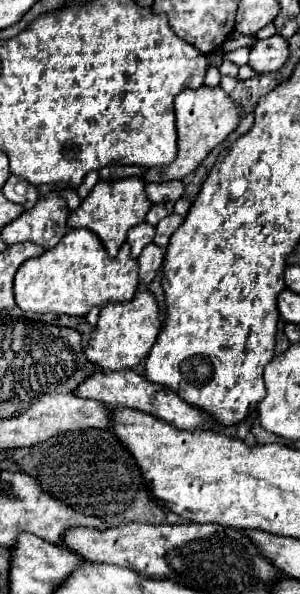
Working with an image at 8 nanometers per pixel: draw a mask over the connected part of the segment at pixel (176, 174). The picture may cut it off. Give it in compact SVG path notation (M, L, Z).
M202 85L200 89L184 89L174 99L174 113L176 113L176 131L178 131L178 155L170 165L164 165L160 169L156 169L156 167L146 169L144 175L142 175L144 181L184 179L240 123L240 107L236 107L236 103L220 87L212 89L212 87Z

